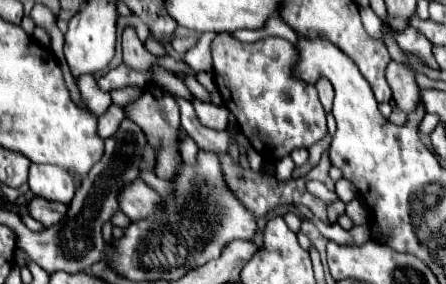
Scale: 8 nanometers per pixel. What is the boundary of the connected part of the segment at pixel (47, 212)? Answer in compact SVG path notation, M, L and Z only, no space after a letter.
M35 197L29 203L31 217L41 221L45 227L51 227L51 225L59 223L65 217L65 211L67 211L67 205L61 205L61 203L55 203L55 201L47 201L47 199L41 199L41 197Z

